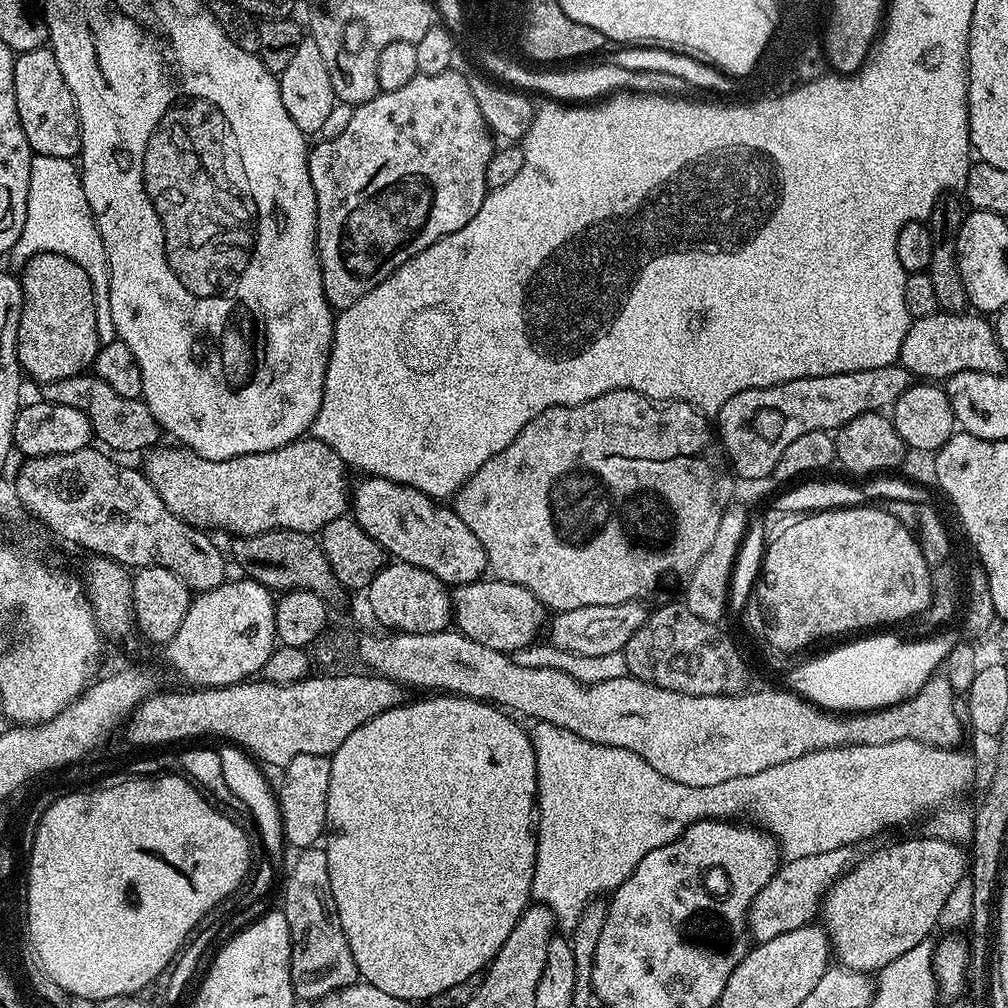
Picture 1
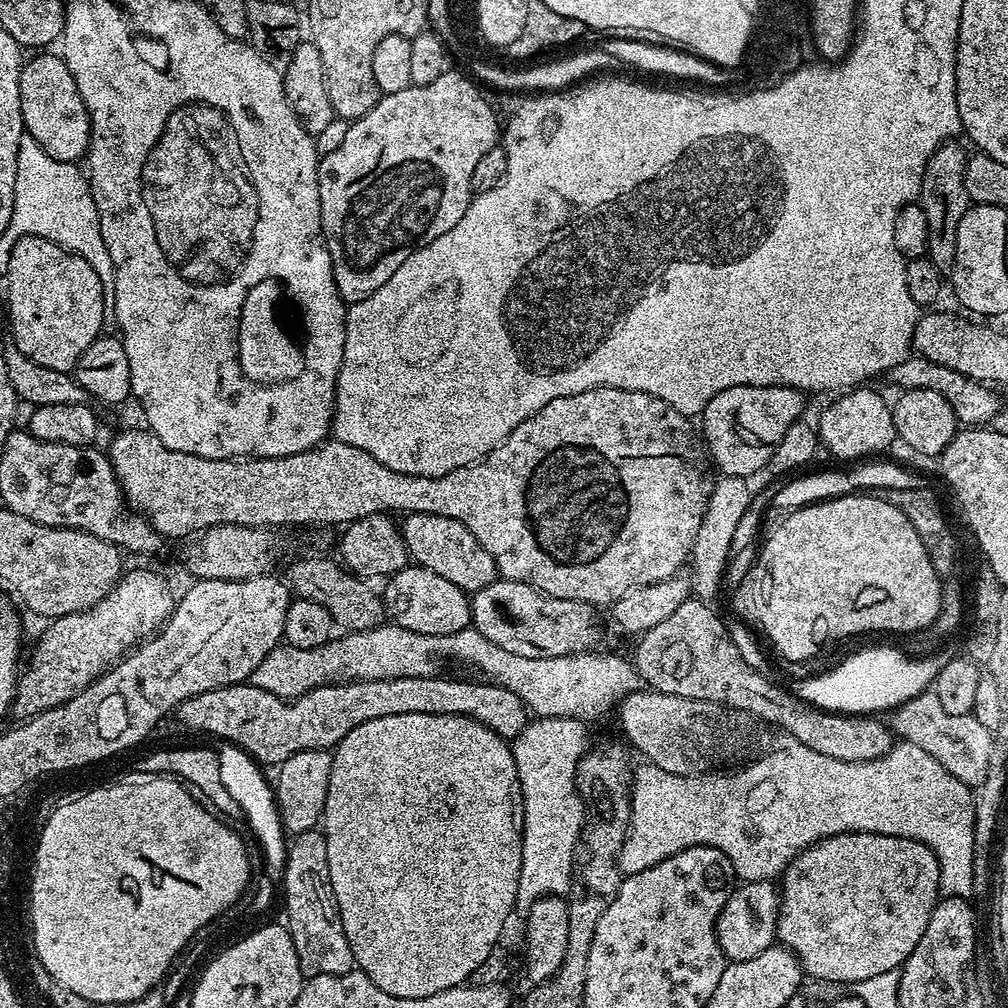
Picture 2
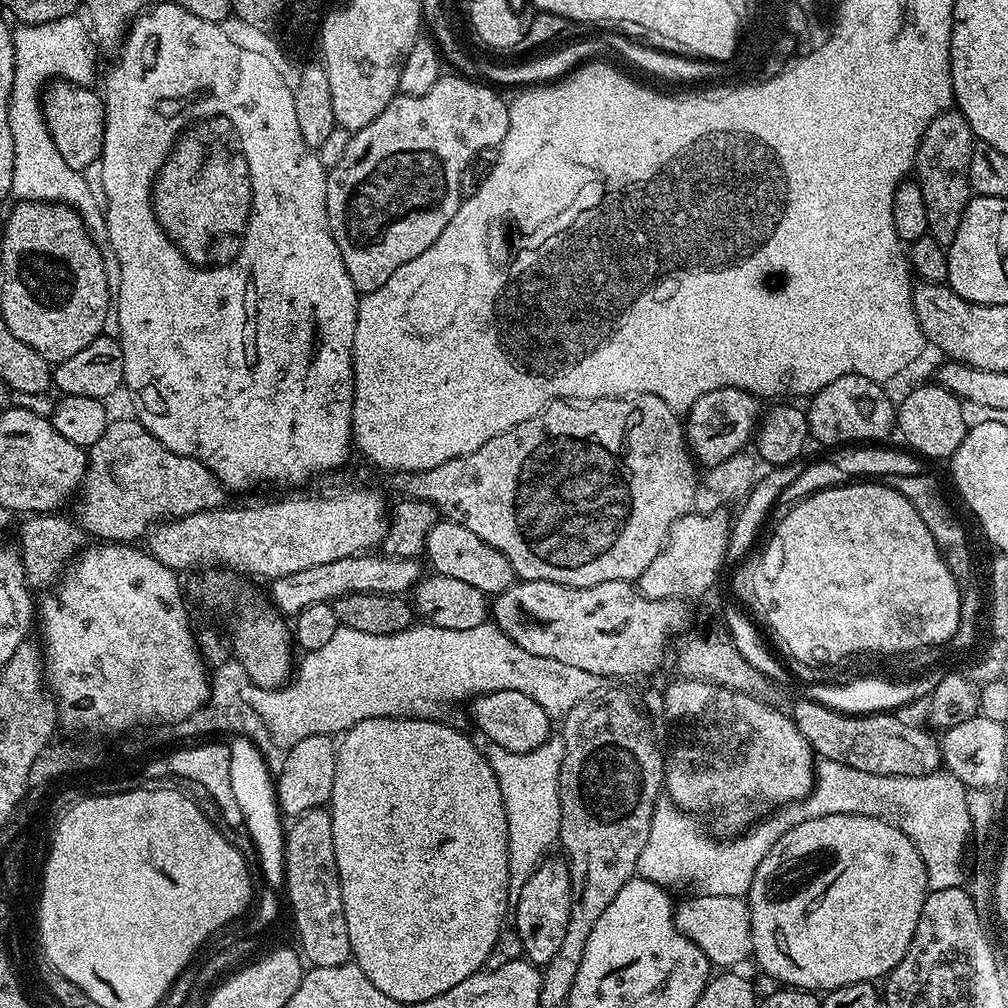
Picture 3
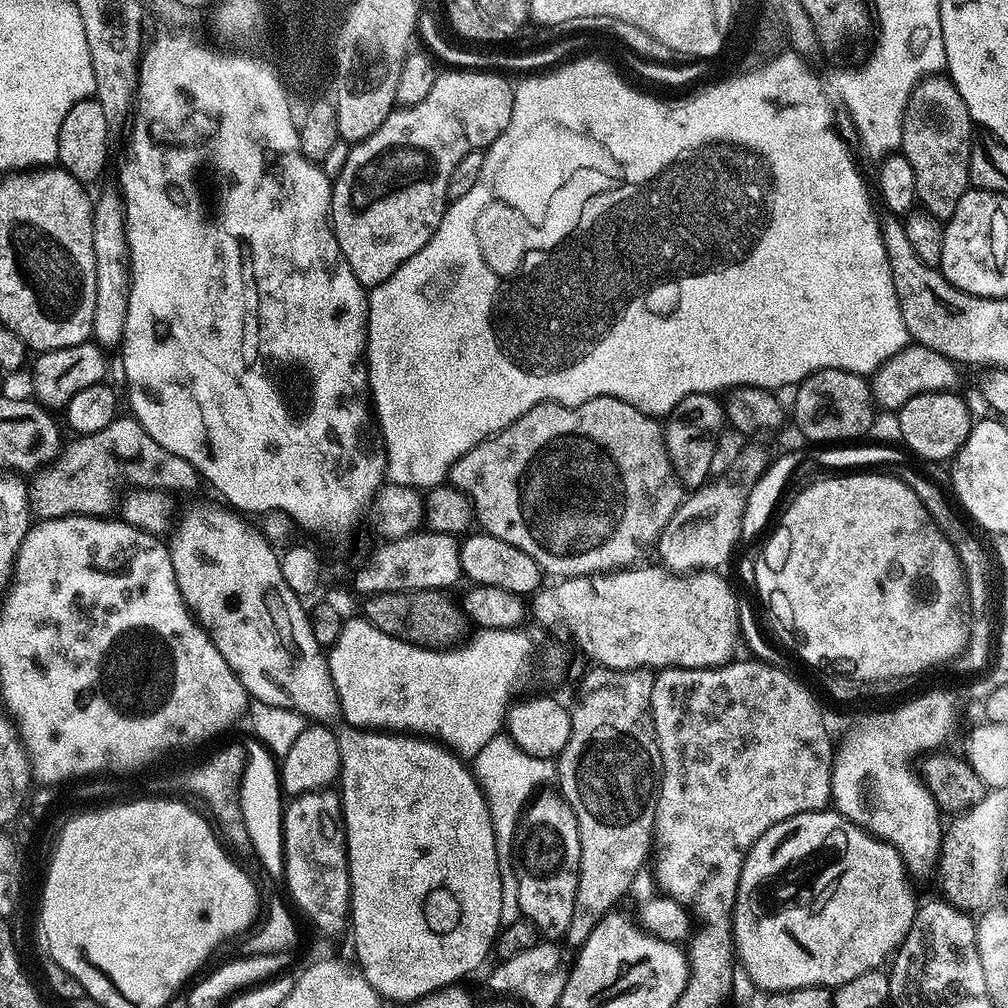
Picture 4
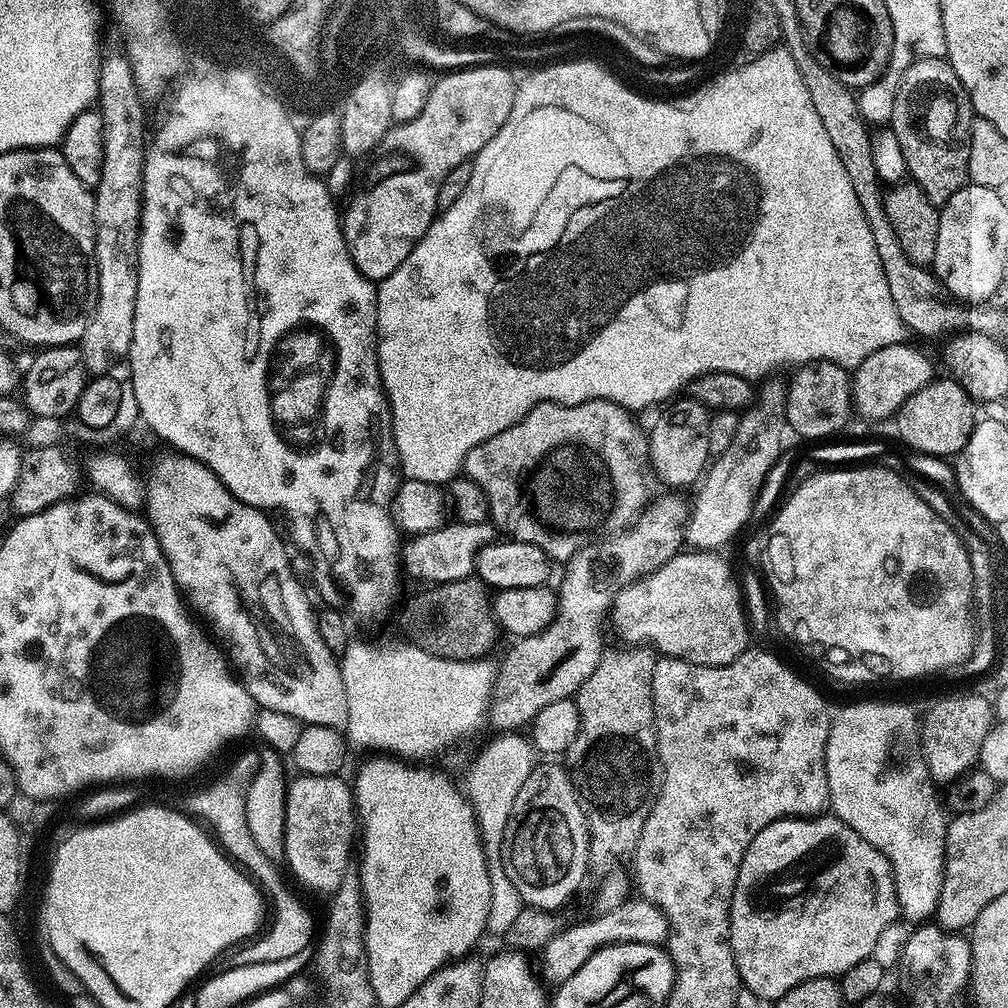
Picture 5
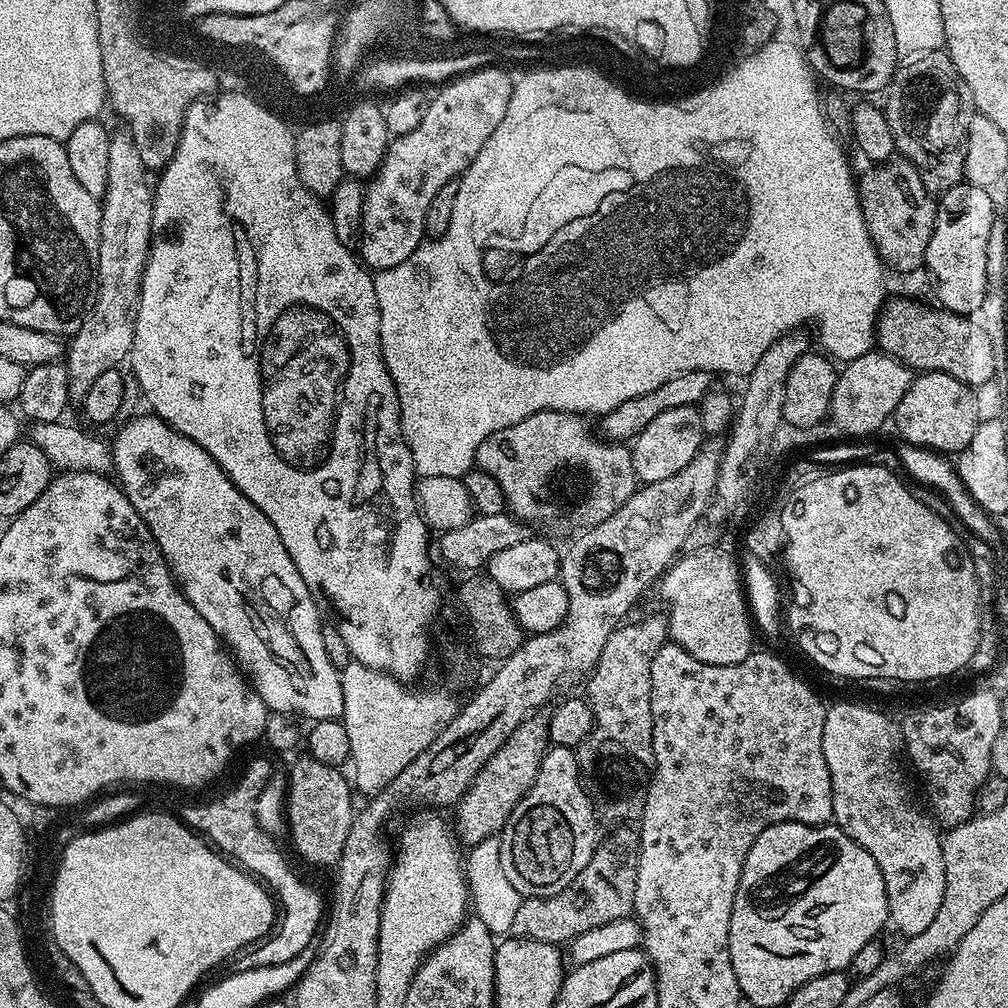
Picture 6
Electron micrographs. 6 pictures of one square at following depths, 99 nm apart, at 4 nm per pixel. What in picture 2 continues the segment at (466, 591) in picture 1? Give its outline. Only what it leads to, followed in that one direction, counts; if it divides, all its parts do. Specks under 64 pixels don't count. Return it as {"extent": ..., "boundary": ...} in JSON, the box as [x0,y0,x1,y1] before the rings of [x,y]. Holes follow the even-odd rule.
{"extent":[471,578,593,658],"boundary":[[[498,578],[490,586],[471,593],[471,627],[490,638],[494,646],[522,654],[522,658],[554,658],[571,652],[582,652],[593,647],[593,605],[577,600],[554,598],[534,586]]]}

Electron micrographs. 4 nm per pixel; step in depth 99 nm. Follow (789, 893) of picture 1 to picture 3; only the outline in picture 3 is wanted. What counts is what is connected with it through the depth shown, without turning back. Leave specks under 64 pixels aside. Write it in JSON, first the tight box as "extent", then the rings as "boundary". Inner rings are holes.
{"extent":[675,894,752,970],"boundary":[[[699,894],[693,900],[675,905],[676,929],[690,938],[706,954],[709,965],[720,970],[732,970],[752,956],[752,927],[748,901],[743,896],[709,896]]]}

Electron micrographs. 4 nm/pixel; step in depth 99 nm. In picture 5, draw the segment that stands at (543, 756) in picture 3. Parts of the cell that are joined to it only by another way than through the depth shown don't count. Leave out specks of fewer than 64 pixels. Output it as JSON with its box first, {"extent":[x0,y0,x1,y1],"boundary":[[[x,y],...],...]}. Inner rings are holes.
{"extent":[466,734,538,882],"boundary":[[[508,734],[512,736],[496,736],[476,757],[472,760],[472,765],[468,768],[468,788],[466,795],[472,801],[472,808],[476,812],[476,820],[480,823],[480,840],[483,842],[488,858],[488,873],[490,878],[496,882],[502,876],[502,861],[500,858],[500,848],[504,844],[504,831],[508,825],[508,819],[514,806],[514,798],[518,798],[518,790],[522,790],[522,782],[530,778],[530,774],[535,770],[538,763],[537,753],[531,743],[524,740],[520,734]]]}

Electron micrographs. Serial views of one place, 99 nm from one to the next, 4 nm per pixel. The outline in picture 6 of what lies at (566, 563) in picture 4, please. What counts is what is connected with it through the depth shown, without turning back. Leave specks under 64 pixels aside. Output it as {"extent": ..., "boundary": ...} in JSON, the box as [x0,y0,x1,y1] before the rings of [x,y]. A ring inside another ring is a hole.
{"extent":[474,412,638,526],"boundary":[[[535,412],[534,414],[530,414],[530,418],[522,418],[522,422],[514,422],[514,426],[506,426],[506,430],[498,430],[494,434],[490,434],[490,438],[486,438],[486,442],[482,442],[482,446],[478,446],[476,459],[474,461],[475,467],[481,472],[490,474],[496,479],[498,486],[502,486],[502,494],[504,495],[504,503],[507,511],[515,516],[517,520],[523,520],[525,524],[535,526],[535,524],[538,523],[548,524],[559,514],[560,504],[552,497],[552,491],[563,482],[564,471],[566,471],[567,468],[572,472],[577,472],[580,476],[584,476],[584,484],[588,487],[588,493],[585,494],[584,501],[580,504],[580,512],[584,516],[592,516],[592,518],[590,518],[592,524],[600,524],[606,518],[610,518],[610,514],[617,512],[619,508],[634,495],[638,487],[638,481],[636,478],[636,471],[634,470],[634,462],[632,461],[631,447],[629,447],[627,443],[613,442],[594,434],[593,425],[591,428],[584,420],[587,419],[585,419],[583,415],[574,412]]]}

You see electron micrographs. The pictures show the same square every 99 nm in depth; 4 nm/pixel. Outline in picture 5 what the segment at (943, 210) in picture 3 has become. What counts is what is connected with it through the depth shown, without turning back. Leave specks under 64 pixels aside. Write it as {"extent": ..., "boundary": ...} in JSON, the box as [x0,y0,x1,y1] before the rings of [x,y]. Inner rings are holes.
{"extent":[890,56,974,206],"boundary":[[[924,56],[911,61],[913,64],[904,72],[904,77],[899,77],[896,85],[896,98],[892,103],[892,119],[890,121],[890,131],[894,134],[894,138],[898,138],[898,146],[902,146],[902,154],[906,158],[906,166],[908,167],[908,176],[916,183],[920,189],[926,194],[926,198],[931,204],[943,206],[946,201],[952,197],[959,188],[969,183],[968,167],[970,166],[970,126],[974,119],[972,103],[966,94],[966,90],[962,86],[962,82],[958,78],[958,74],[953,70],[952,65],[947,59],[938,56]]]}

